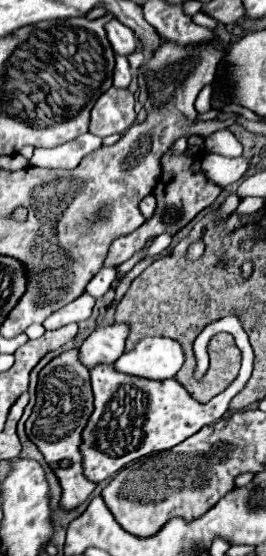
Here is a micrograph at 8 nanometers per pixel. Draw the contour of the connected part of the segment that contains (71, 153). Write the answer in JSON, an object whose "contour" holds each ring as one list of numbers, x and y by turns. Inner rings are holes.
{"contour":[[84,133,74,141,52,149,34,149,32,159,28,161,32,167,50,167,50,169,74,169,88,153,100,147,100,139]]}

